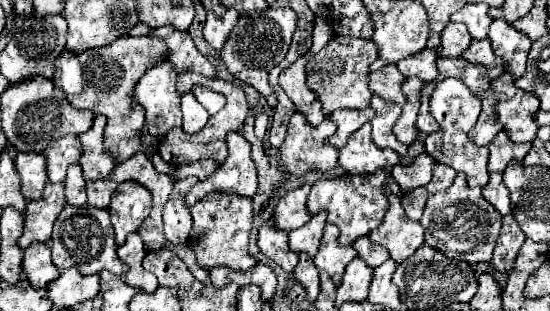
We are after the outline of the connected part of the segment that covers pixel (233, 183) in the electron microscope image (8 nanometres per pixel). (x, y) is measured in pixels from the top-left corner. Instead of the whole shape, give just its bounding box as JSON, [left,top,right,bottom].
[185,133,257,207]

